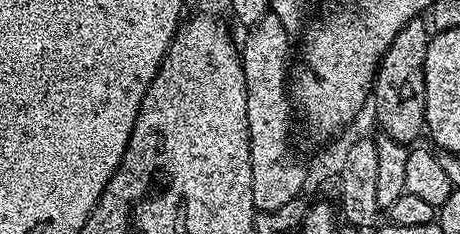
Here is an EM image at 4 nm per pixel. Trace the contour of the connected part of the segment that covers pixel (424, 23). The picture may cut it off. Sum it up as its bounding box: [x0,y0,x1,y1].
[371,16,431,143]

